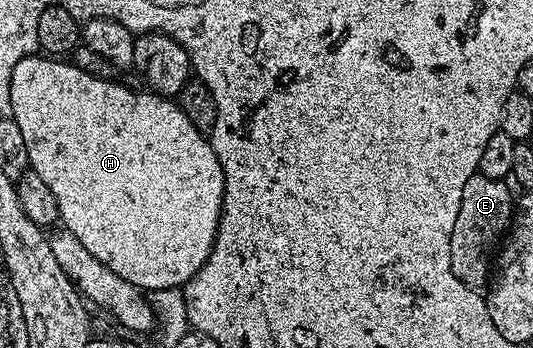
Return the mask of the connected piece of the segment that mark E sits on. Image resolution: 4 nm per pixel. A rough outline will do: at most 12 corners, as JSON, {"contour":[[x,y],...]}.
{"contour":[[463,184],[449,235],[453,279],[478,290],[514,216],[515,192]]}

